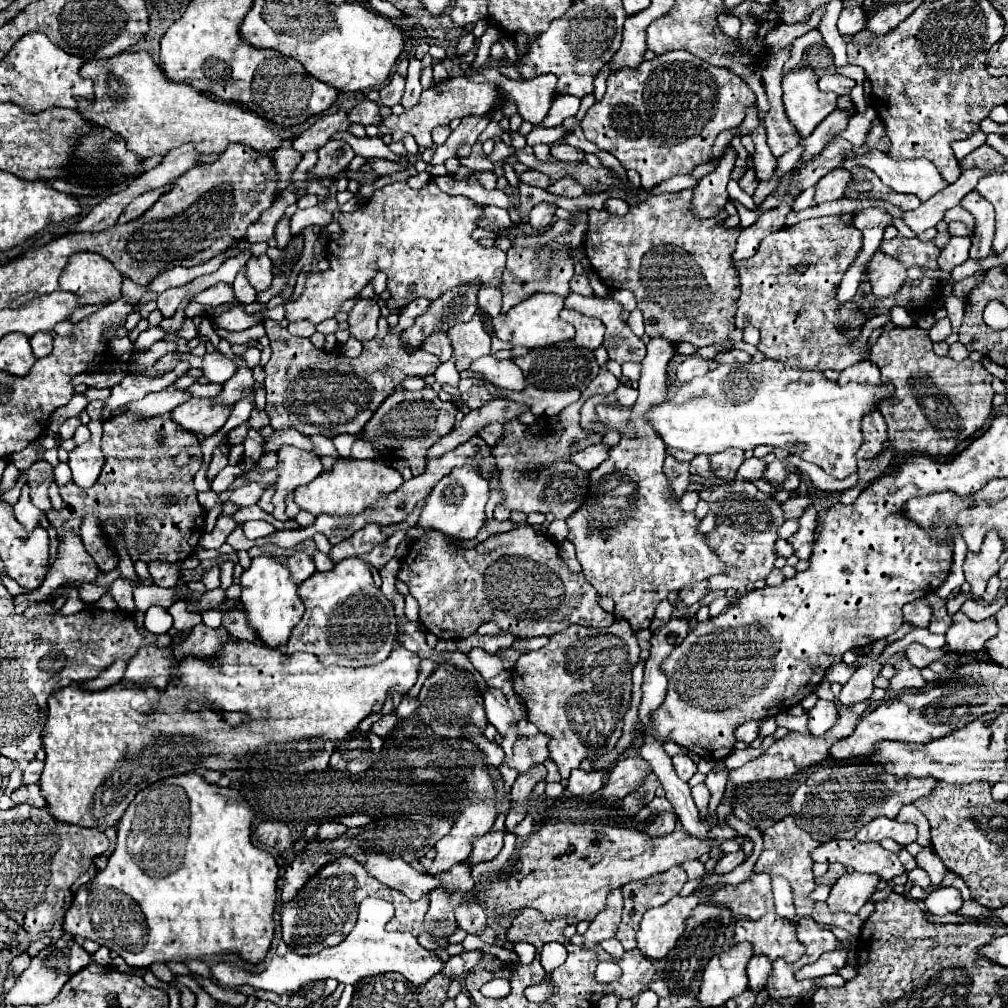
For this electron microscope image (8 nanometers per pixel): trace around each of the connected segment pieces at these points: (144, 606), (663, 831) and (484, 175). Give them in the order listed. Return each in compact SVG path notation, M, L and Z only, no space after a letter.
M139 585L133 589L133 599L137 611L145 613L153 605L161 605L169 609L179 599L179 595L173 589L161 589L157 585Z
M663 811L655 817L655 821L647 827L647 833L649 835L667 835L675 829L675 823L677 823L677 815L673 811Z
M481 171L477 173L477 179L479 179L479 185L485 187L487 191L493 191L497 185L497 175L493 171Z

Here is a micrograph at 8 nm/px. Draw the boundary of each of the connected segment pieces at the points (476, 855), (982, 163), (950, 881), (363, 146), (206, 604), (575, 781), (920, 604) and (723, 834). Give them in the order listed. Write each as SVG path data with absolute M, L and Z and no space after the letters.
M489 831L487 835L479 837L473 843L473 851L471 851L471 857L469 857L471 865L497 857L497 853L503 847L503 837L505 837L505 831Z
M983 143L981 147L977 147L969 157L965 157L965 167L979 167L979 169L987 169L993 171L997 167L1001 167L1007 161L1007 157L1003 157L999 151L995 151L991 145Z
M948 871L938 887L954 886L957 888L962 895L963 901L972 901L971 893L969 888L965 885L964 881L955 873Z
M337 132L331 139L342 139L349 143L355 154L365 158L383 158L396 162L399 155L393 153L379 137L358 138L348 132Z
M217 587L217 589L213 589L213 591L207 591L207 593L201 597L201 601L199 601L197 607L193 607L193 605L187 603L187 609L189 609L189 611L205 611L205 609L217 607L223 599L225 599L225 589Z
M571 771L567 791L573 795L591 795L603 787L603 771Z
M923 597L923 599L907 603L905 609L903 609L903 615L905 615L905 621L909 621L917 627L927 627L929 621L931 621L933 611L931 611L931 605L929 605L927 597Z
M717 825L715 829L711 829L711 839L715 839L715 841L723 841L723 839L735 839L737 837L737 831L735 829L731 829L731 827L721 827L721 825Z

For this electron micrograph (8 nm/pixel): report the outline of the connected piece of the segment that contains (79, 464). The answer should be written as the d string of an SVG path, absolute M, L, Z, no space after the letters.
M91 421L89 425L91 439L79 447L75 447L69 453L67 465L73 471L73 479L79 487L91 487L105 463L103 451L101 451L101 435L103 435L103 421Z

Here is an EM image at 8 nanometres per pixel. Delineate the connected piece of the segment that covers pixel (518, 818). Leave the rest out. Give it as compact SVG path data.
M539 765L535 767L535 771L525 771L525 775L519 775L515 779L513 789L511 789L511 811L505 821L505 827L509 833L513 833L513 829L525 819L527 809L529 809L531 789L535 787L535 783L545 781L545 777L547 777L547 769L545 765Z

